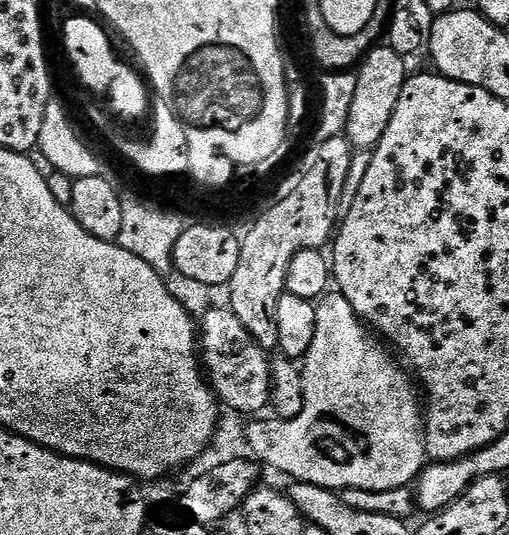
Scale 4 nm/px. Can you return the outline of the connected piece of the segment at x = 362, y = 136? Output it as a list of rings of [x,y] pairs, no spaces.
[[[387,46],[373,47],[372,51],[363,57],[362,63],[364,65],[356,72],[354,102],[350,102],[346,125],[346,139],[356,150],[375,149],[382,134],[386,134],[386,126],[390,126],[390,118],[394,118],[394,106],[398,106],[398,98],[402,94],[402,86],[406,79],[405,57],[399,56]]]

